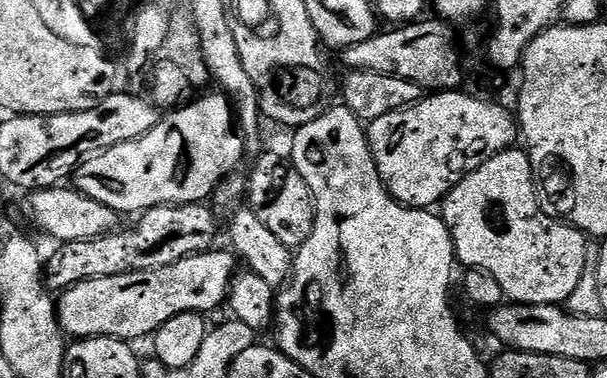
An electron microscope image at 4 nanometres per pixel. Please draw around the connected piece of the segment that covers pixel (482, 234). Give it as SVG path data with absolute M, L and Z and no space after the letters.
M513 146L505 149L504 152L498 153L496 157L490 158L484 165L479 166L473 173L462 178L453 189L450 189L448 195L442 201L442 219L444 225L450 230L452 235L452 244L456 247L456 259L463 265L465 269L477 268L486 274L490 274L490 278L495 278L498 286L502 286L505 297L509 301L518 304L554 304L557 306L567 305L570 294L574 294L574 290L578 290L578 282L582 282L582 274L586 270L586 250L589 241L583 232L572 227L570 224L564 223L563 220L555 220L553 216L547 216L544 209L540 207L540 197L536 194L536 178L532 174L532 163L528 157L527 151L521 150L519 147Z

